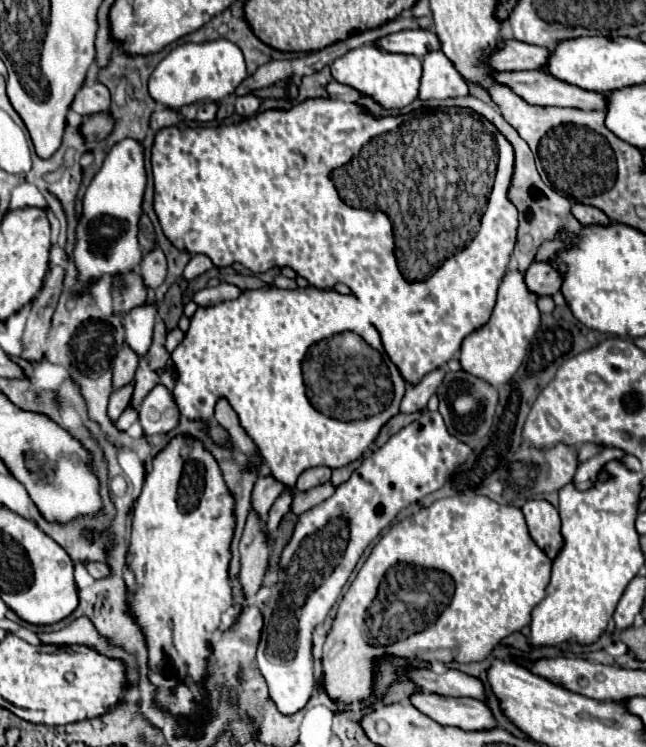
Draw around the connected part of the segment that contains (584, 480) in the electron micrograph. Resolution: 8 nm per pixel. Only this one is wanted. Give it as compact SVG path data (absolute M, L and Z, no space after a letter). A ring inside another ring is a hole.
M603 449L599 455L595 455L593 459L585 461L579 465L575 477L573 477L573 485L575 489L579 491L585 491L585 489L591 489L595 487L595 475L599 473L599 469L607 463L607 461L613 461L613 459L621 459L625 453L621 453L619 449Z

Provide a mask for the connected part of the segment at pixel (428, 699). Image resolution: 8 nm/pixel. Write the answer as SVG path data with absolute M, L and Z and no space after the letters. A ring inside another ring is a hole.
M415 693L411 695L411 703L441 725L453 725L463 731L485 731L497 727L491 709L477 699Z

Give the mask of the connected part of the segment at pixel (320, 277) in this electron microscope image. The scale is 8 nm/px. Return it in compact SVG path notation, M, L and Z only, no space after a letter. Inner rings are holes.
M307 99L307 101L303 101L303 103L299 103L299 105L295 105L291 111L279 111L279 109L271 109L271 111L265 111L265 113L259 113L259 115L255 115L255 117L251 117L251 119L243 119L241 123L237 123L237 125L217 125L217 127L185 127L183 131L179 129L179 127L165 127L165 129L161 129L161 131L157 131L157 135L155 135L155 141L153 141L153 147L151 147L151 171L153 171L153 181L155 181L155 203L153 203L153 207L155 207L155 213L157 213L157 219L159 219L159 223L161 223L161 229L163 229L163 233L165 233L165 237L177 247L177 249L181 249L181 251L187 251L187 253L191 253L191 255L197 255L197 253L205 253L211 261L213 261L213 265L215 267L231 267L233 263L241 263L243 267L247 267L247 269L251 269L253 273L263 273L263 271L267 271L267 269L271 269L271 267L291 267L297 275L301 275L301 277L305 277L311 285L315 285L315 287L335 287L337 283L345 283L349 289L351 289L351 293L359 299L355 299L353 295L341 295L341 293L337 293L337 291L325 291L325 289L315 289L315 287L309 287L309 289L279 289L279 287L275 287L275 285L267 285L267 287L261 287L261 289L253 289L253 291L243 291L237 299L233 299L233 301L223 301L223 303L219 303L219 305L213 305L213 307L199 307L197 309L197 313L193 315L193 319L191 319L191 327L189 327L189 331L185 333L185 339L179 343L179 347L173 351L173 355L171 355L171 359L173 359L173 365L175 365L175 373L177 373L177 379L175 379L175 389L173 389L173 399L175 399L175 403L177 403L177 407L179 407L179 411L181 411L181 415L185 415L187 419L195 419L195 421L211 421L213 419L213 411L215 411L215 405L217 405L217 401L219 399L227 399L229 401L229 405L233 407L233 411L237 413L237 417L239 417L239 425L245 429L245 433L253 439L253 443L255 443L255 453L259 455L259 459L261 459L261 465L257 467L257 475L261 475L261 467L265 465L265 467L269 467L269 471L271 471L271 477L275 479L275 481L279 481L289 493L293 493L295 491L295 481L297 481L297 477L305 471L305 469L311 469L311 467L319 467L319 465L325 465L325 467L329 467L329 469L339 469L339 467L345 467L345 465L349 465L349 463L353 463L353 461L357 461L361 455L363 455L363 451L375 441L375 437L377 437L377 433L381 431L381 427L393 417L393 415L397 415L399 413L399 403L401 403L401 399L403 399L403 393L405 393L405 383L409 383L409 385L417 385L427 373L431 373L431 371L435 371L435 369L439 369L441 365L445 365L451 357L453 357L453 353L455 351L459 351L459 347L461 347L461 343L463 343L463 339L469 335L469 333L473 333L473 331L477 331L477 329L481 329L487 321L489 321L489 315L491 315L491 309L493 309L493 305L495 305L495 297L497 297L497 289L499 289L499 283L501 283L501 279L503 279L503 275L505 275L505 267L507 267L507 261L509 261L509 257L511 257L511 251L513 251L513 245L515 245L515 235L517 235L517 209L513 209L513 205L509 205L509 199L505 197L505 193L507 193L507 189L509 189L509 177L513 175L513 147L509 145L509 141L505 141L505 137L501 137L501 133L497 133L497 129L491 125L491 123L487 123L487 121L483 121L481 117L477 117L473 111L469 111L465 109L459 109L459 107L445 107L445 109L417 109L417 111L413 111L413 113L409 113L407 117L405 115L399 115L399 117L383 117L383 119L375 119L375 117L371 117L371 115L367 115L365 113L365 109L361 109L357 103L345 103L345 101L333 101L333 99ZM385 131L389 131L389 133L393 133L393 141L397 141L397 153L409 153L409 161L413 161L413 165L405 165L405 169L401 169L401 173L429 173L429 181L433 181L433 177L453 177L453 161L469 161L469 175L465 175L465 177L477 177L477 173L481 171L481 173L487 173L489 169L491 169L491 173L487 175L487 177L495 177L493 179L493 189L491 189L491 193L489 193L489 201L487 201L487 207L485 207L485 213L483 213L483 217L481 217L481 229L479 229L479 233L477 233L477 237L461 251L461 253L457 253L457 257L449 257L449 261L445 261L443 265L441 265L441 269L437 269L437 273L433 273L433 277L429 277L429 281L421 281L421 283L417 283L417 285L409 285L403 277L401 277L401 271L397 269L396 257L394 254L395 248L395 240L393 236L393 230L391 222L385 213L378 210L368 210L362 208L353 208L347 207L339 197L337 197L337 191L335 191L335 185L333 185L333 181L329 179L329 171L333 171L333 165L345 165L345 161L351 161L359 151L361 151L361 145L365 145L367 141L373 141L373 137L377 137L377 135L381 135L381 133L385 133Z

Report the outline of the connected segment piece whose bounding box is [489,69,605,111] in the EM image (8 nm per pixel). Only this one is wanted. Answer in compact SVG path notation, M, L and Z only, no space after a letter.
M529 69L529 71L491 71L489 73L495 83L509 87L515 95L519 95L529 105L541 105L541 107L575 107L583 111L593 109L605 109L605 95L601 93L585 93L585 89L577 89L575 85L565 85L563 81L557 81L555 77L549 77L543 69Z

